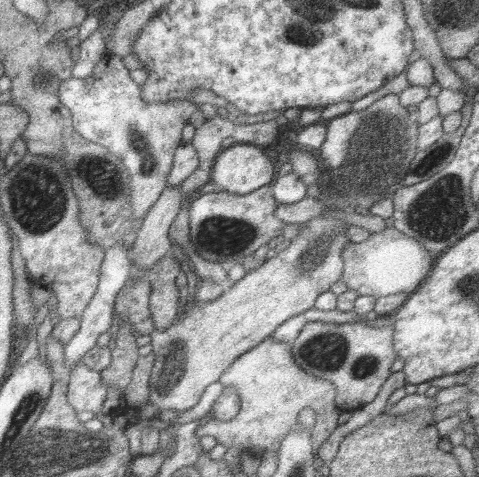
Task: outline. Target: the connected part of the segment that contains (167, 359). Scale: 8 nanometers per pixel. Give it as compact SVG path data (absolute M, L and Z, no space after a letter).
M317 216L315 220L307 222L307 230L301 232L285 250L277 252L277 256L269 258L261 268L251 270L241 280L237 280L231 286L223 288L223 294L217 296L211 302L189 302L179 316L169 324L165 330L155 330L149 334L153 356L157 358L153 364L153 372L149 378L149 404L155 404L157 410L171 410L175 414L181 414L197 404L201 392L219 382L221 374L229 370L229 366L251 348L257 348L265 338L271 338L275 328L289 318L303 314L309 308L315 308L315 300L319 294L329 292L329 288L341 280L343 274L343 258L341 252L349 244L349 238L345 236L347 224L341 224L339 220L329 220L327 216Z

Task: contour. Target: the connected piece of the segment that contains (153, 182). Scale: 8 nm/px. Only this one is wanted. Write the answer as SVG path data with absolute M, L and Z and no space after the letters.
M105 48L91 76L61 82L59 104L71 112L73 130L79 136L93 144L105 146L123 162L129 174L129 206L133 212L133 222L139 222L167 188L167 176L173 166L175 150L183 142L181 128L189 124L189 118L199 106L187 100L159 104L143 102L141 86L129 78L131 70L127 70L121 60L123 58Z

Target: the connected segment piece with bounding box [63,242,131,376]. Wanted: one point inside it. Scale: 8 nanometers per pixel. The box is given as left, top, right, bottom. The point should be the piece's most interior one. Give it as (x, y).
(116, 267)

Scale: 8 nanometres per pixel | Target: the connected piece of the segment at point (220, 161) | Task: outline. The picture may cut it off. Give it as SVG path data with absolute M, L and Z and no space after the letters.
M233 144L221 150L211 172L211 184L223 192L247 196L253 190L271 184L277 176L277 166L259 146Z

